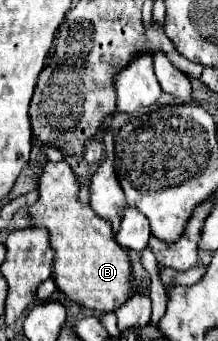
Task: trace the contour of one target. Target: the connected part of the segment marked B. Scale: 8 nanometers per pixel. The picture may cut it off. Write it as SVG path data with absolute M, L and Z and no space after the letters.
M46 161L40 177L38 177L38 191L40 197L38 201L30 207L28 211L28 221L30 227L44 227L50 233L50 247L54 249L54 263L52 263L52 275L54 275L54 283L58 287L60 293L66 295L68 301L84 307L84 309L92 309L96 313L106 313L106 311L114 311L116 307L120 307L130 291L132 291L132 275L130 275L130 263L128 263L128 255L126 251L112 239L112 229L110 223L104 221L102 217L98 217L90 205L80 205L76 199L76 187L78 187L78 179L74 177L70 165L66 161Z

